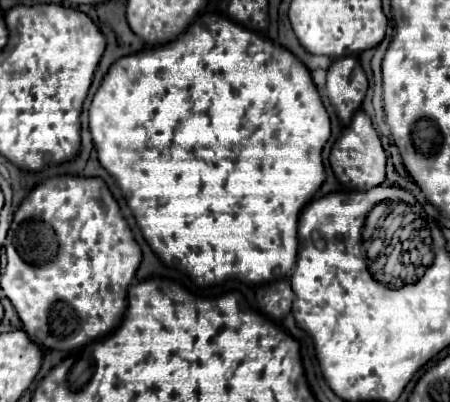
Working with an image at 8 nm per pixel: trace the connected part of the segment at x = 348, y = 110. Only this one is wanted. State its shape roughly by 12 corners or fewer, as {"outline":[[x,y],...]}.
{"outline":[[355,57],[327,71],[327,97],[345,125],[361,107],[367,77]]}

